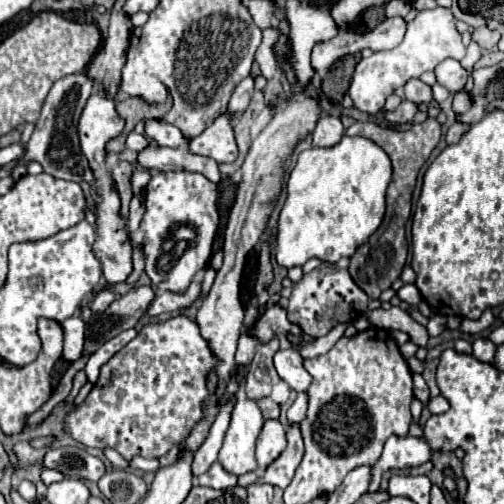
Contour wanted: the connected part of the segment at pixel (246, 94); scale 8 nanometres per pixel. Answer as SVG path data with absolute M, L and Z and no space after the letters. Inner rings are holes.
M246 76L246 78L236 86L236 90L234 90L232 98L230 98L230 104L228 104L228 112L230 112L230 114L236 114L236 112L246 110L252 92L254 92L254 78L252 78L252 76Z

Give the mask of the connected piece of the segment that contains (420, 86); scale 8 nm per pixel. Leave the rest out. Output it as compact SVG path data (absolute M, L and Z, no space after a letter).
M410 78L410 82L406 82L404 94L406 94L406 100L418 102L418 104L432 104L432 106L438 106L438 104L434 102L434 98L432 98L430 86L424 84L424 82L418 80L418 78Z

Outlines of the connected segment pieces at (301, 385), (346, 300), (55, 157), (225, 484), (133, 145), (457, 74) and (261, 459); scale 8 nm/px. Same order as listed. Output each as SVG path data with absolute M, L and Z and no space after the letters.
M288 348L288 350L278 350L274 356L274 366L278 376L296 392L306 392L312 376L306 372L306 368L302 366L302 356L298 354L296 348Z
M322 264L306 274L292 290L288 304L288 320L302 326L304 334L318 338L328 334L340 322L354 322L358 316L366 312L368 296L354 284L348 274L348 268L340 268L336 264Z
M72 74L66 78L60 78L52 90L48 92L40 118L36 122L36 128L30 136L30 142L26 144L26 154L18 160L18 164L12 170L12 178L18 180L26 174L26 168L30 162L38 162L46 174L62 180L80 182L86 180L88 184L94 184L94 172L90 170L90 164L86 162L86 156L82 154L78 146L78 118L92 94L92 80L86 78L86 74Z
M214 462L214 464L210 466L210 470L198 478L198 482L200 482L202 486L208 486L208 488L226 490L226 488L230 488L230 486L236 484L236 476L234 476L234 474L228 474L218 462Z
M130 132L128 134L128 140L126 140L126 148L130 150L142 150L142 146L150 146L152 142L144 136L144 134L138 134L138 132Z
M448 58L436 66L436 80L450 92L460 92L468 80L468 70L454 58Z
M266 420L256 442L256 460L260 472L264 472L266 466L274 462L284 448L286 448L286 428L280 424L280 420Z

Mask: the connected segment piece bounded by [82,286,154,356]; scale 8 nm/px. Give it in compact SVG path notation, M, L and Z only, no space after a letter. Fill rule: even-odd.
M150 286L132 288L128 294L116 298L102 314L92 314L92 318L86 324L82 356L96 352L110 338L118 336L128 328L134 328L136 322L148 310L152 298L154 298L154 290Z

